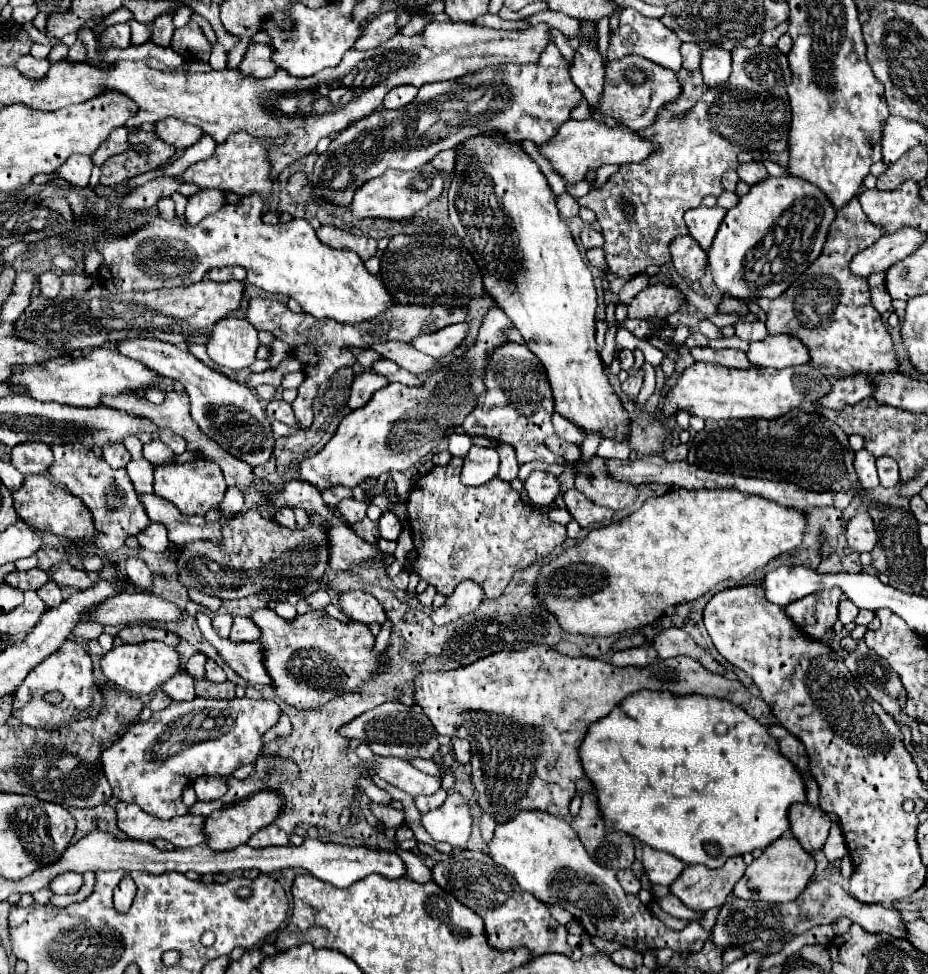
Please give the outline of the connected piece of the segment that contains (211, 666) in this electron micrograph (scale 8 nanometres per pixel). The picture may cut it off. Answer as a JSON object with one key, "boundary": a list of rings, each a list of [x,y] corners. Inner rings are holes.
{"boundary":[[[207,659],[207,663],[205,663],[205,677],[207,677],[209,681],[213,681],[213,683],[223,683],[223,681],[227,681],[223,669],[221,669],[213,659]]]}

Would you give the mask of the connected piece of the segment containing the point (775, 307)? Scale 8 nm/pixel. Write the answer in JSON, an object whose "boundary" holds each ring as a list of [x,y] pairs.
{"boundary":[[[853,197],[837,211],[823,253],[811,263],[811,267],[785,293],[781,293],[781,297],[757,297],[757,301],[753,301],[767,315],[765,327],[769,335],[789,333],[799,337],[811,353],[811,365],[819,373],[825,373],[825,377],[839,379],[869,371],[885,373],[897,371],[899,367],[893,339],[881,321],[881,313],[871,303],[867,279],[853,275],[849,269],[851,259],[873,245],[881,235],[881,229],[865,217],[857,197]]]}

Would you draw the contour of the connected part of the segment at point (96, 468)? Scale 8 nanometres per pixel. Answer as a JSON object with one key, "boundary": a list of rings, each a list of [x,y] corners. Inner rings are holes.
{"boundary":[[[51,443],[49,447],[55,457],[49,467],[53,481],[79,497],[95,519],[95,529],[99,535],[93,545],[107,551],[117,551],[127,535],[137,535],[151,523],[139,495],[133,489],[127,469],[111,469],[101,457],[95,457],[93,451],[81,443]]]}

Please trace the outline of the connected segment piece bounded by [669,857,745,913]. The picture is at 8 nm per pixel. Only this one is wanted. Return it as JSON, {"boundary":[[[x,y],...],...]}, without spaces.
{"boundary":[[[741,857],[729,859],[721,869],[687,865],[687,869],[671,883],[669,889],[689,909],[701,913],[713,907],[721,907],[743,873],[745,863]]]}

